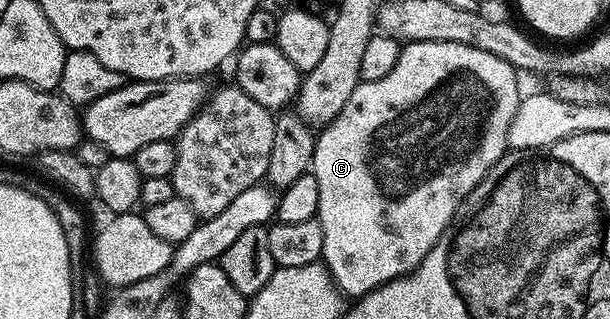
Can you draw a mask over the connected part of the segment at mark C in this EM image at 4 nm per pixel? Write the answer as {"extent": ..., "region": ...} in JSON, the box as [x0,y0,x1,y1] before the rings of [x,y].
{"extent":[310,41,521,297],"region":[[[421,41],[420,43],[406,44],[397,57],[397,65],[380,77],[377,81],[361,81],[357,89],[345,101],[345,109],[337,113],[337,117],[329,126],[318,132],[315,141],[315,152],[311,162],[310,174],[317,177],[317,190],[319,193],[318,221],[321,233],[325,233],[322,262],[335,280],[336,287],[347,297],[367,295],[373,289],[385,285],[394,279],[407,275],[417,265],[421,265],[423,258],[437,245],[441,233],[451,224],[455,210],[461,201],[474,189],[478,183],[497,165],[502,155],[508,154],[507,134],[509,125],[519,108],[521,90],[516,69],[501,57],[493,53],[485,53],[485,49],[473,49],[473,45],[461,45],[449,41]]]}

